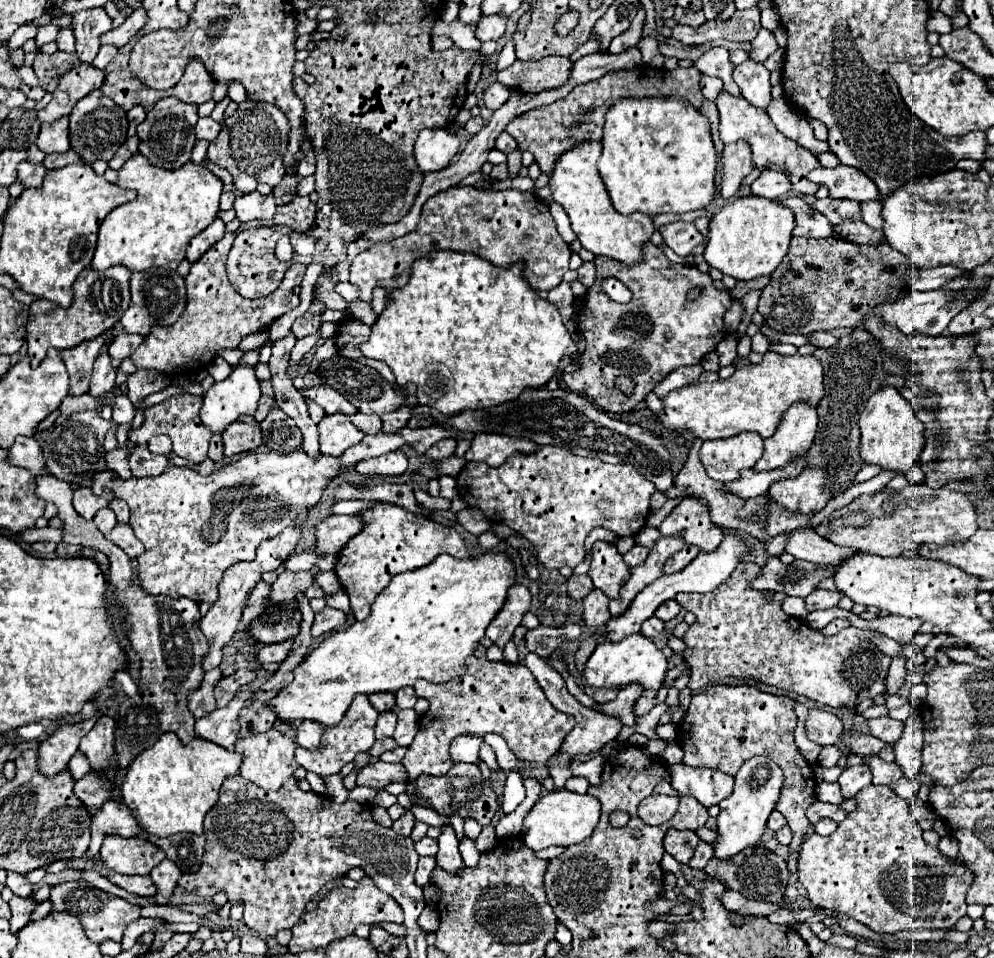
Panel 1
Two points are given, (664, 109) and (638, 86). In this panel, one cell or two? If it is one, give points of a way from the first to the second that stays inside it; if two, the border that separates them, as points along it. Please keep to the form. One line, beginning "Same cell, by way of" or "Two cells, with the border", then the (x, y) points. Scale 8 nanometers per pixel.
Two cells, with the border (602, 141), (606, 113), (622, 99), (654, 97), (658, 99), (683, 99), (692, 104), (697, 110), (700, 110)

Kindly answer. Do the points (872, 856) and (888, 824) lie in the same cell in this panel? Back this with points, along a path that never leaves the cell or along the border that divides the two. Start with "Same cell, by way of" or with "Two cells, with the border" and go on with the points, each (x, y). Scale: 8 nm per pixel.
Same cell, by way of (889, 842)

